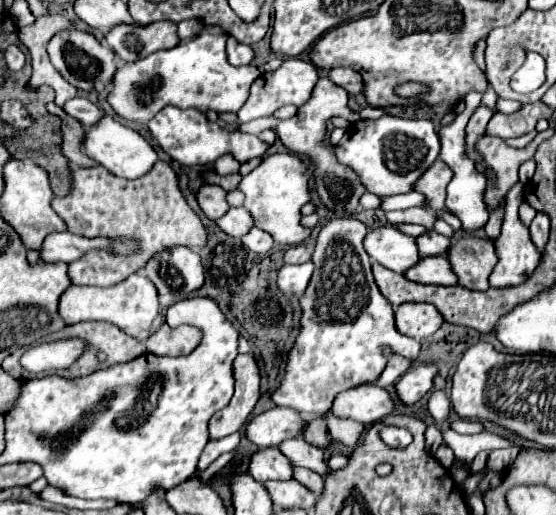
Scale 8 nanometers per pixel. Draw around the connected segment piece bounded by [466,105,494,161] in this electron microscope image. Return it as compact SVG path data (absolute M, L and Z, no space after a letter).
M480 105L474 113L472 113L472 117L470 117L470 121L468 121L468 127L466 127L466 133L468 133L468 157L470 159L478 159L478 155L476 155L476 151L474 151L474 143L476 143L476 139L480 139L480 137L484 137L484 127L486 127L486 123L488 123L488 119L494 115L494 111L490 109L490 107L486 107L486 105Z

